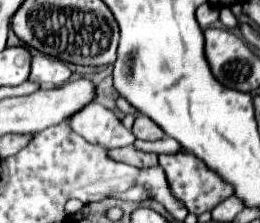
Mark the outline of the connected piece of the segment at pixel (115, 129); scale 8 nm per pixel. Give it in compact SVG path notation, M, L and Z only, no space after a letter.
M91 102L91 106L77 110L77 114L69 118L69 126L87 142L107 148L127 146L137 140L135 134L127 130L121 120L99 102Z

